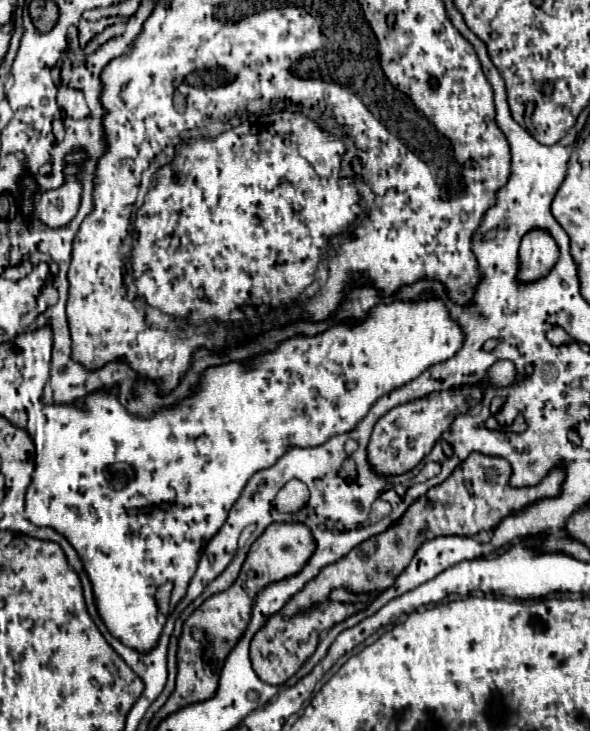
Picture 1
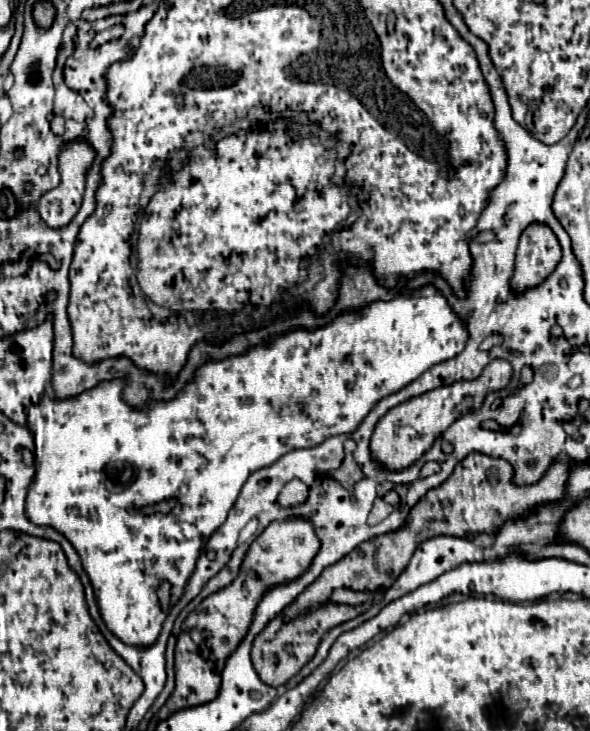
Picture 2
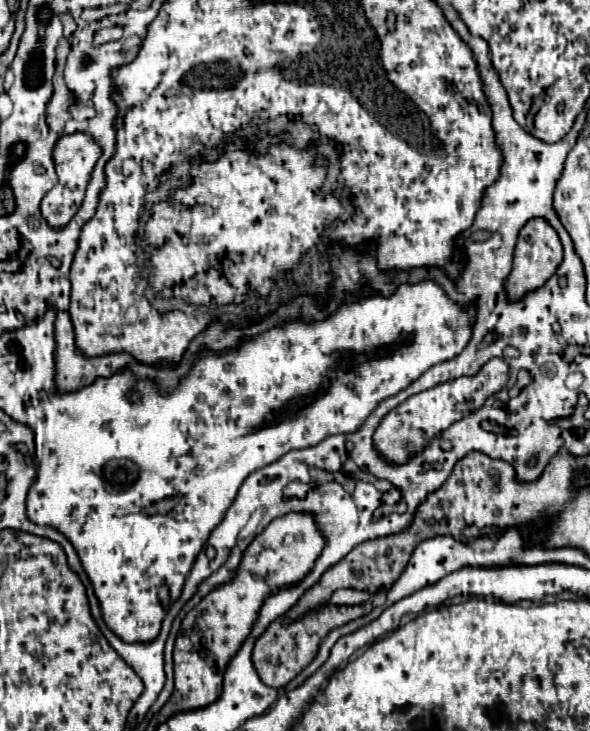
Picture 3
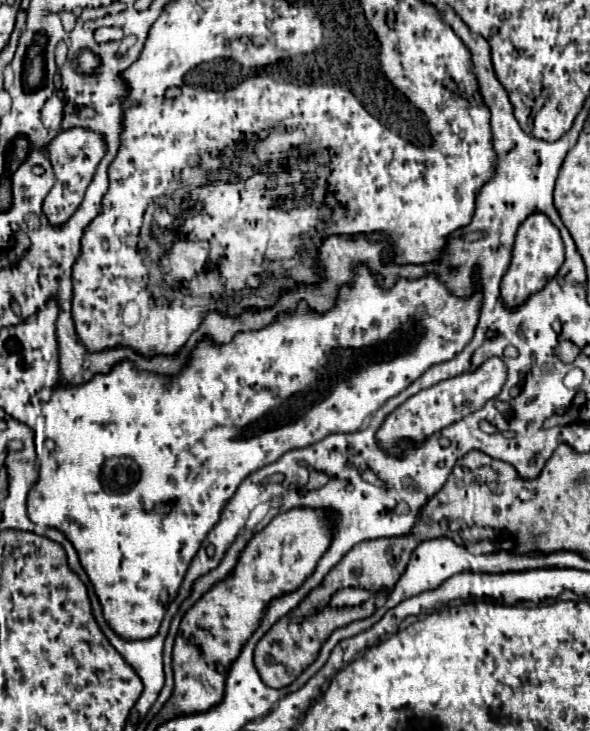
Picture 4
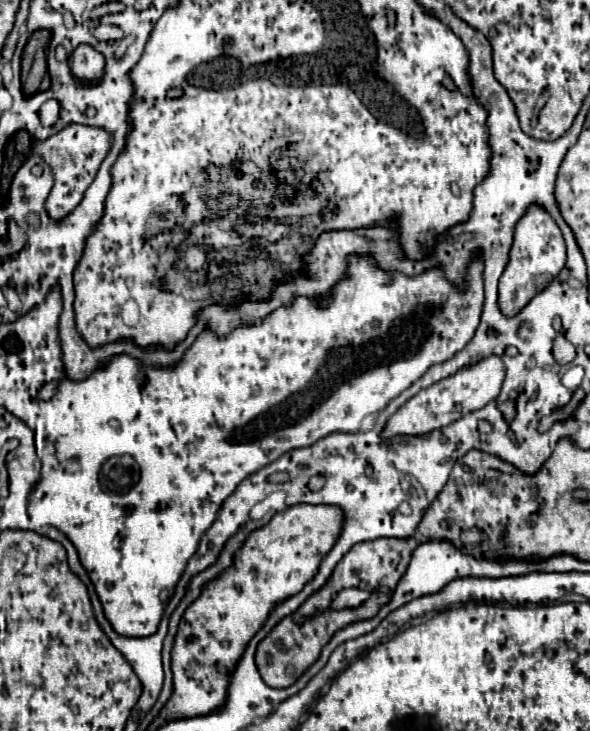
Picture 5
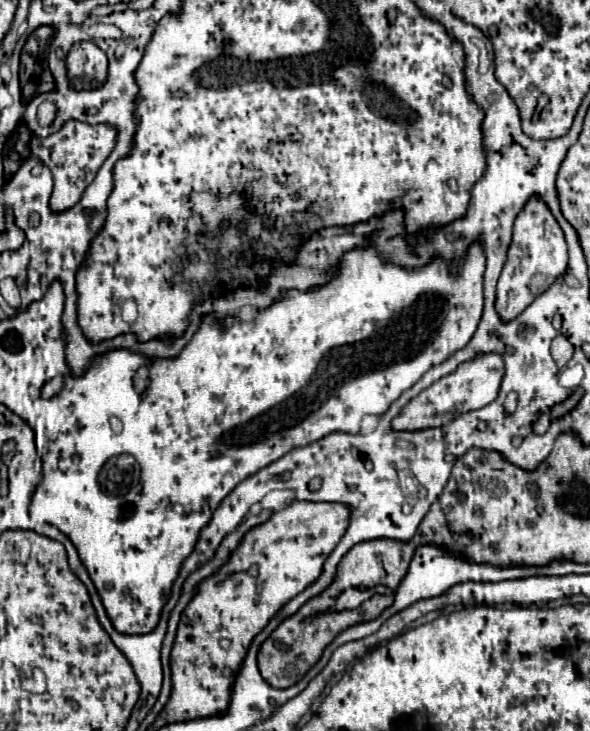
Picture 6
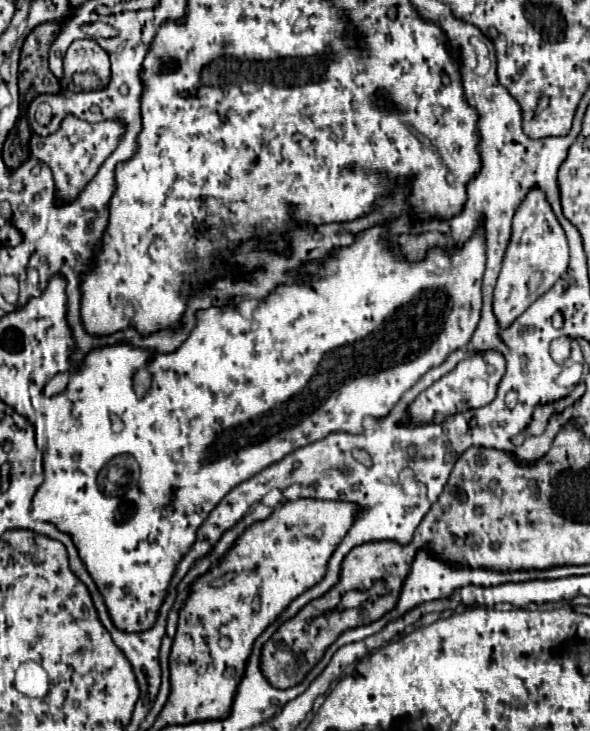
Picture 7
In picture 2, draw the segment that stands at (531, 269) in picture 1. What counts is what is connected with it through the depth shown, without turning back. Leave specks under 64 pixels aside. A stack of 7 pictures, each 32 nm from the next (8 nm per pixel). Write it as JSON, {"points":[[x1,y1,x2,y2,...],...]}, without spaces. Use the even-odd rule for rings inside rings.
{"points":[[532,224,524,230,518,252,516,252,516,272,512,276,512,286,524,290,540,284,560,262,562,250,548,226]]}

